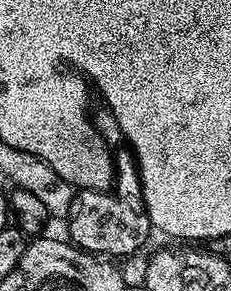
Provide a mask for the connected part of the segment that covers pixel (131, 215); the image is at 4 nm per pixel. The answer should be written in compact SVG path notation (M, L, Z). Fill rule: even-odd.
M118 169L115 174L115 185L110 190L82 190L76 195L73 207L69 209L67 219L68 237L74 246L94 256L108 256L118 260L124 254L133 254L151 235L149 213L145 207L145 197L141 194L141 179L136 169Z

